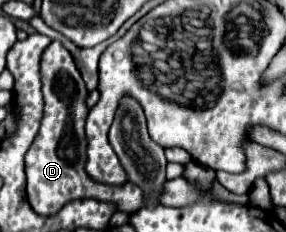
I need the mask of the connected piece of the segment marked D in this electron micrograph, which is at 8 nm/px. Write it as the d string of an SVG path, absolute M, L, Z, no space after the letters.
M54 40L42 54L42 92L44 92L44 122L26 152L26 194L28 202L40 216L56 214L66 202L76 198L96 198L104 202L116 202L118 210L134 214L142 204L142 190L132 182L122 186L102 184L86 174L86 118L88 118L88 92L82 76L74 64L72 54Z

